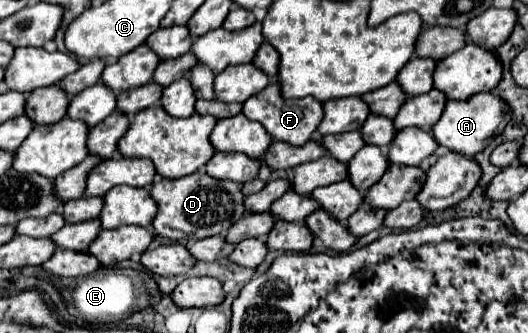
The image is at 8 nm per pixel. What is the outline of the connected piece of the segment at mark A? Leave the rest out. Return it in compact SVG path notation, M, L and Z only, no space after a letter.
M481 92L479 96L471 96L471 100L463 102L447 100L441 118L431 128L431 134L437 144L471 158L481 152L489 140L501 132L501 128L507 126L507 120L507 104L503 104L503 100L495 100L495 96L489 92Z

